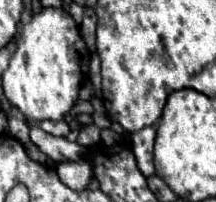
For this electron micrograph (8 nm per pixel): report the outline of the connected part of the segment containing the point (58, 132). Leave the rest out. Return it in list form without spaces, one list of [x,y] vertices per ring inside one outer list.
[[[42,121],[40,127],[50,133],[50,135],[56,135],[56,137],[66,137],[70,133],[70,127],[66,121]]]

